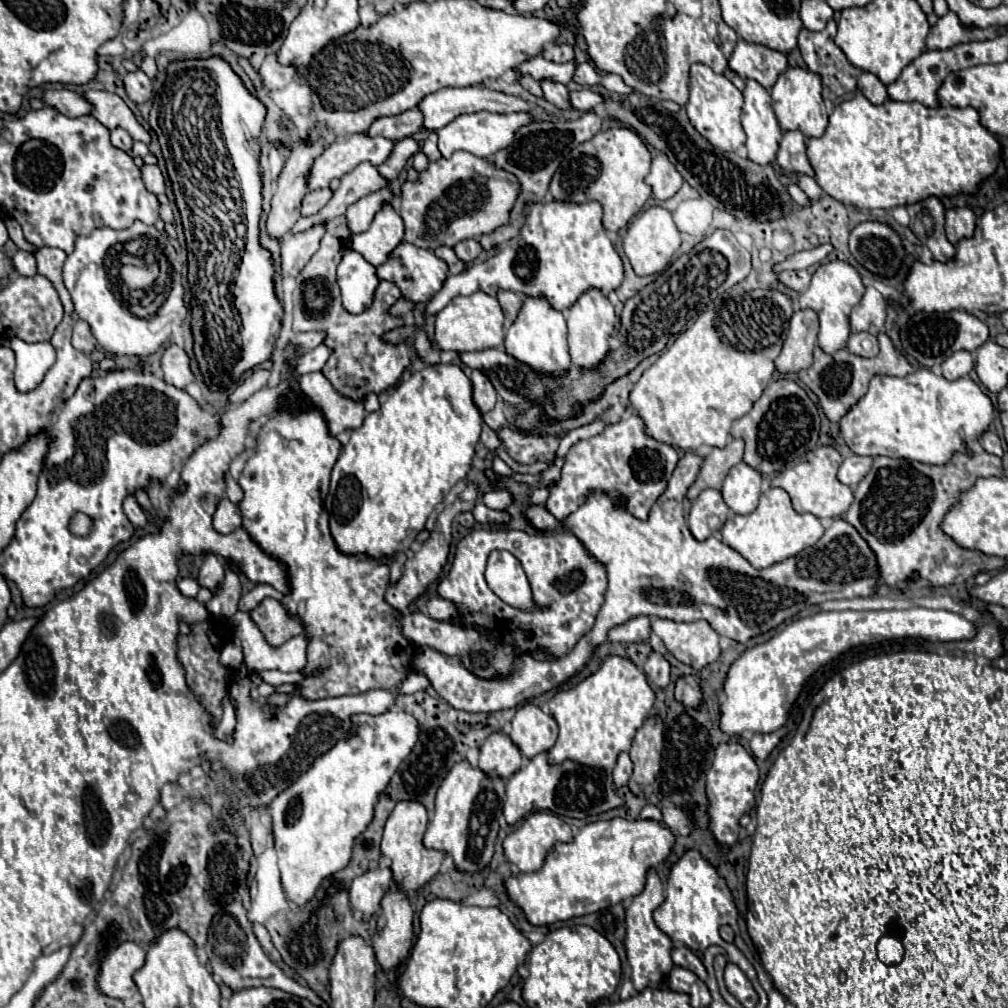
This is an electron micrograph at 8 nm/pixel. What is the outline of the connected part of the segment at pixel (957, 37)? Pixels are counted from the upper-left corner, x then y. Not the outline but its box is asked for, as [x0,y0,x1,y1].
[926,12,1004,50]

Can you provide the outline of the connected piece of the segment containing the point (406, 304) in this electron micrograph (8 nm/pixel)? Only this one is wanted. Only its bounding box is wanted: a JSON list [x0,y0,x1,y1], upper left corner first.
[388,296,414,318]

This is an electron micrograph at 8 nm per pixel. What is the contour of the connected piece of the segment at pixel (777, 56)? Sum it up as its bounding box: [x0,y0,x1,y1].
[728,40,788,90]

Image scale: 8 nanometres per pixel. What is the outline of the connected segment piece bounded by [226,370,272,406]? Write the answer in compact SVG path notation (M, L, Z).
M254 370L248 378L244 378L244 380L236 386L236 390L228 396L226 404L230 406L230 404L236 404L236 402L244 402L244 400L248 400L254 392L258 392L260 388L264 388L264 386L268 384L270 374L272 374L270 370Z

